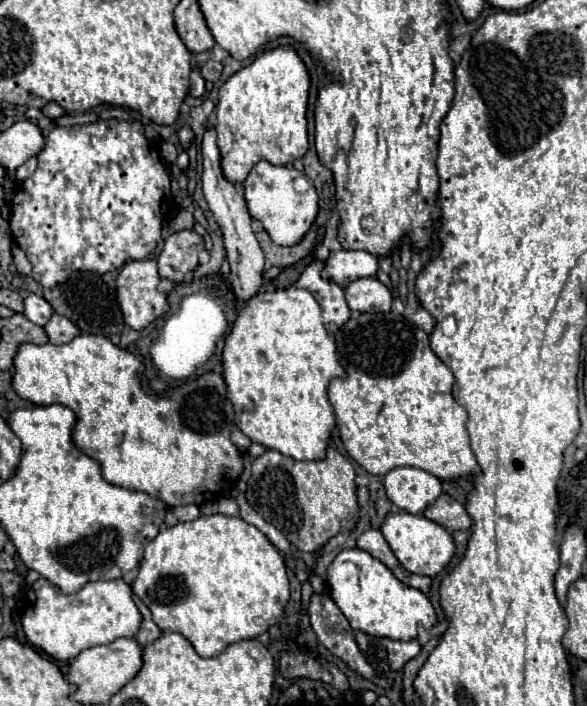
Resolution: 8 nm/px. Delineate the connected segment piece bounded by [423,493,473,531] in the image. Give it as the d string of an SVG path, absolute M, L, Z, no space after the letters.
M447 493L437 497L437 501L423 511L423 515L443 525L447 531L467 531L473 525L465 507L457 503L453 497L449 497Z

